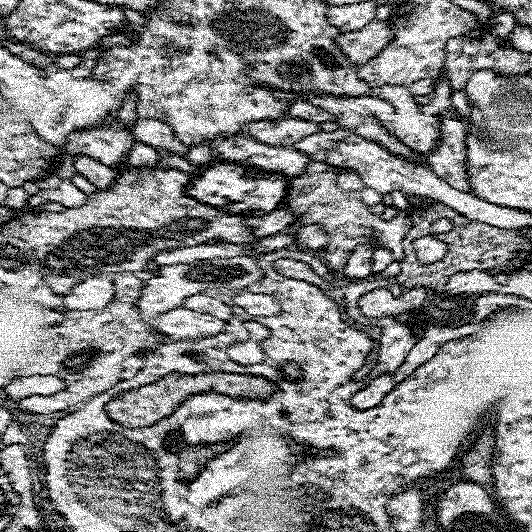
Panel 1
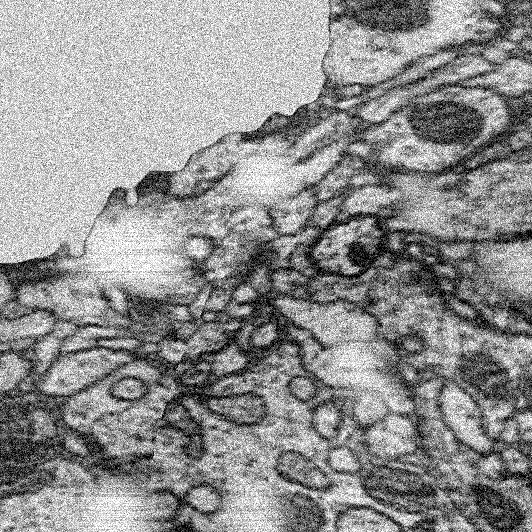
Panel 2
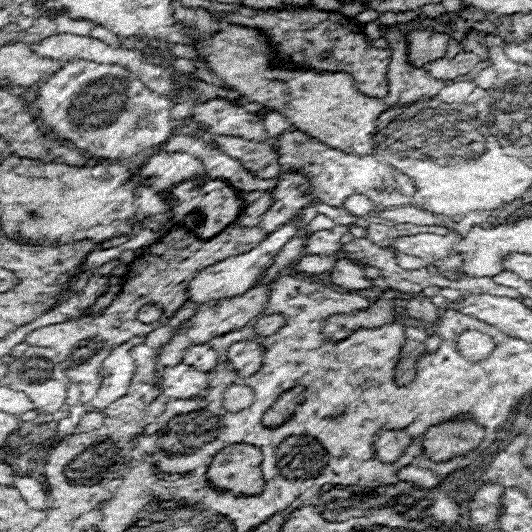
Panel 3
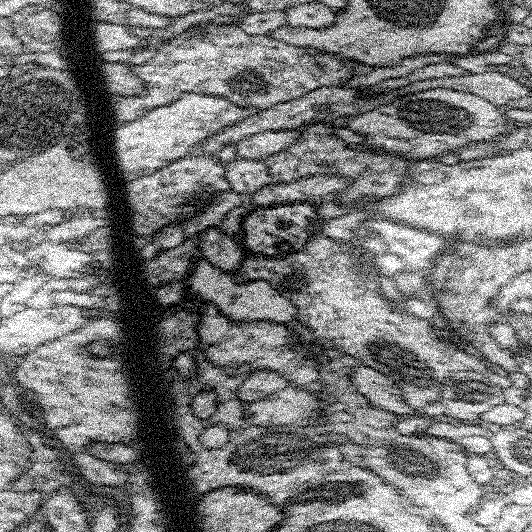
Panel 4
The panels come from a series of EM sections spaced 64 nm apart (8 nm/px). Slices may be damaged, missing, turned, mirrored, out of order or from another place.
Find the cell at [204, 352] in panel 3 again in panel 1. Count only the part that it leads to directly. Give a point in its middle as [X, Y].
[214, 308]

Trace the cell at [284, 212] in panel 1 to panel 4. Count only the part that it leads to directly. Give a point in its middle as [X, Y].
[216, 247]

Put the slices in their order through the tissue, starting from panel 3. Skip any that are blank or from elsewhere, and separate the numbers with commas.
3, 2, 4, 1

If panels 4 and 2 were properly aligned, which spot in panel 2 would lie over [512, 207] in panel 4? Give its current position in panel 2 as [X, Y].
[520, 209]

